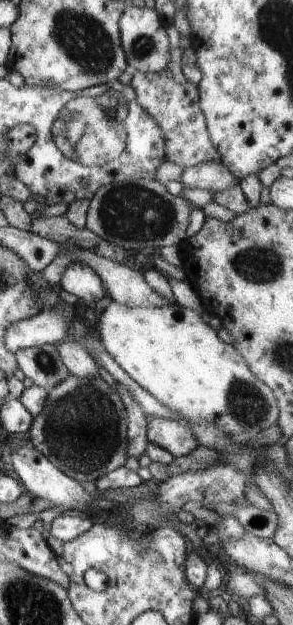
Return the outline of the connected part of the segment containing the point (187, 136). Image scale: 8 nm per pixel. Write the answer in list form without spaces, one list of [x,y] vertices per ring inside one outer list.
[[[170,49],[169,62],[165,70],[161,72],[132,71],[133,79],[130,86],[136,94],[138,104],[161,128],[163,138],[165,138],[166,161],[183,167],[195,167],[207,162],[221,162],[221,154],[211,142],[205,112],[201,110],[199,90],[195,84],[185,78],[182,72],[182,54],[182,49]]]

